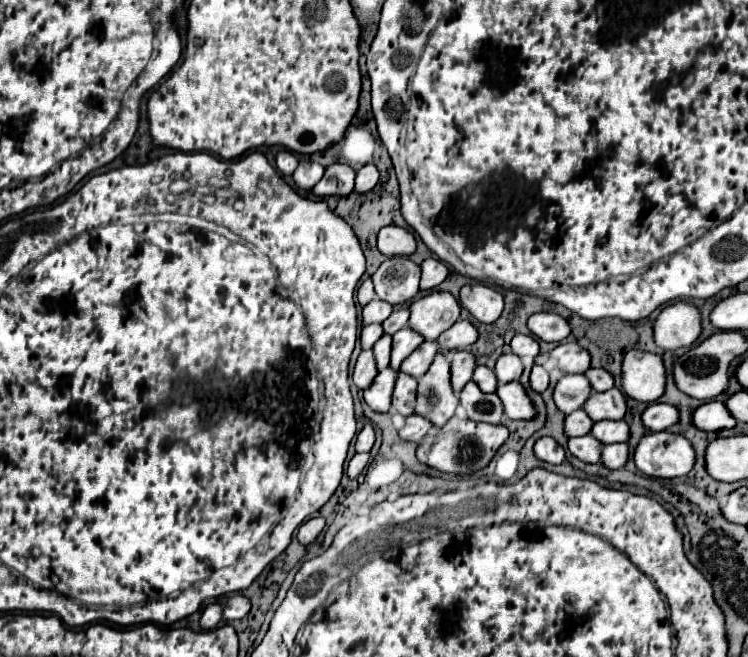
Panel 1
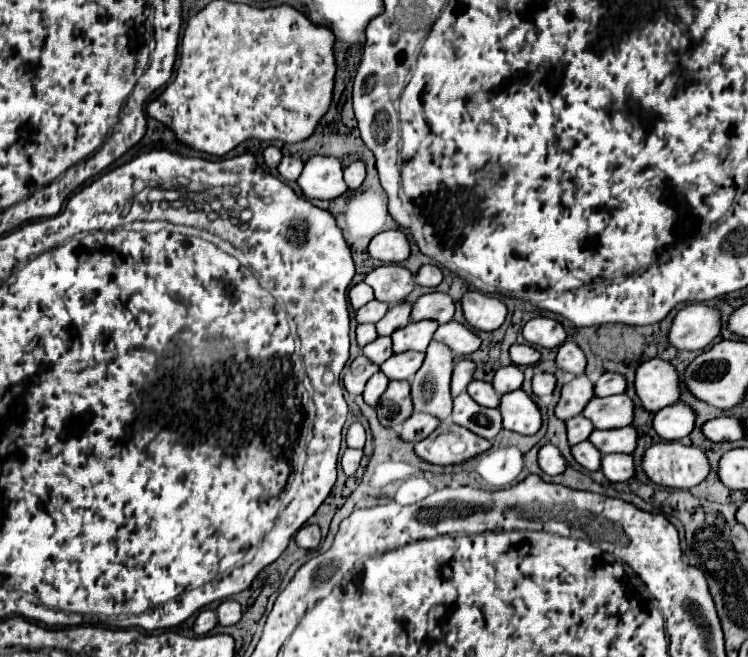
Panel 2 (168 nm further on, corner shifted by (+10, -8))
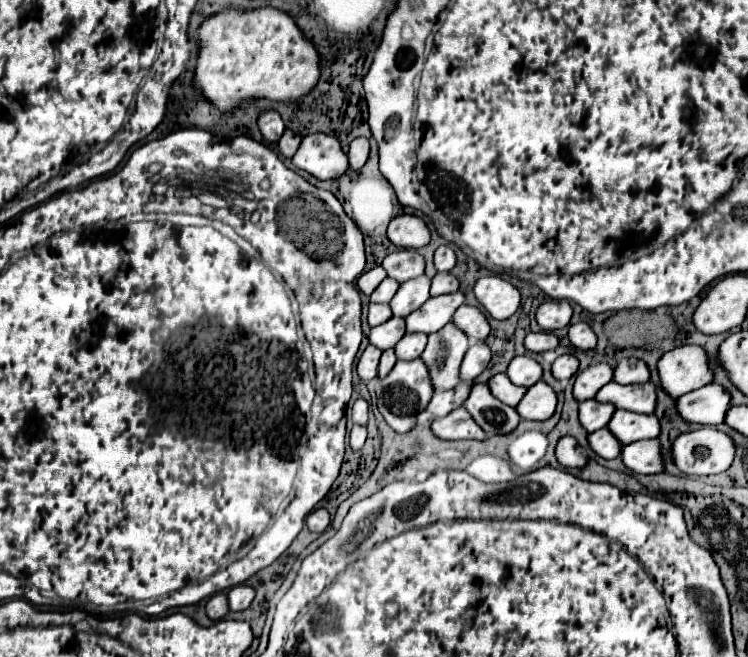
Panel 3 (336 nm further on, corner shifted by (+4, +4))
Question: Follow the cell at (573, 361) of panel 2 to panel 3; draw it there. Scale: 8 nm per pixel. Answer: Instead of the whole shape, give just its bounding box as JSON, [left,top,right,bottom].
[568,322,596,350]

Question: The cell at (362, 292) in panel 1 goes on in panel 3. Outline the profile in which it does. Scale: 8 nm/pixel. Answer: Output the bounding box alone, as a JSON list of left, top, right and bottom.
[358,266,386,296]

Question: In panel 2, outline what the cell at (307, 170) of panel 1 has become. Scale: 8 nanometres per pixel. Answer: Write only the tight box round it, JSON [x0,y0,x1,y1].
[278,156,304,180]

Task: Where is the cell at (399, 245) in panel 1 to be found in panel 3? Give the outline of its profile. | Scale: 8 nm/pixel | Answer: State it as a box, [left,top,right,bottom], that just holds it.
[388,214,430,248]

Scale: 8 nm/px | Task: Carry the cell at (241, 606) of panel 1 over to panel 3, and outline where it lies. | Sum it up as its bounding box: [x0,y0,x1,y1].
[228,584,254,612]

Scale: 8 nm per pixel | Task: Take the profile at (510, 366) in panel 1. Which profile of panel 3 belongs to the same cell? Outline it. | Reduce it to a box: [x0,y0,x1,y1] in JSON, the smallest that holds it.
[506,356,542,386]

